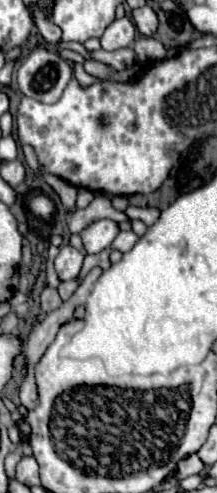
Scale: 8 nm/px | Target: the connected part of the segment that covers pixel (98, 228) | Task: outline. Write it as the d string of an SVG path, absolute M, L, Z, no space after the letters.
M97 220L89 228L81 232L83 246L87 254L99 254L101 250L109 248L115 236L119 234L119 224L113 220Z

